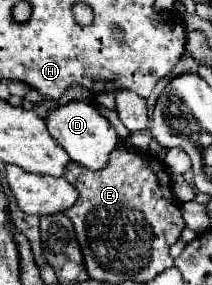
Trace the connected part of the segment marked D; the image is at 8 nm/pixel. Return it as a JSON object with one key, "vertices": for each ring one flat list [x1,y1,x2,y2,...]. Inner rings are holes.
{"vertices":[[71,100,65,106,57,106,51,108,45,116,45,124,49,134,65,148,65,152,69,154,71,160,83,164,85,168,91,170,99,170,107,164,109,152,117,146,119,136,117,132,111,128,111,124,99,114,99,110,89,104,89,102,81,102,81,100]]}

